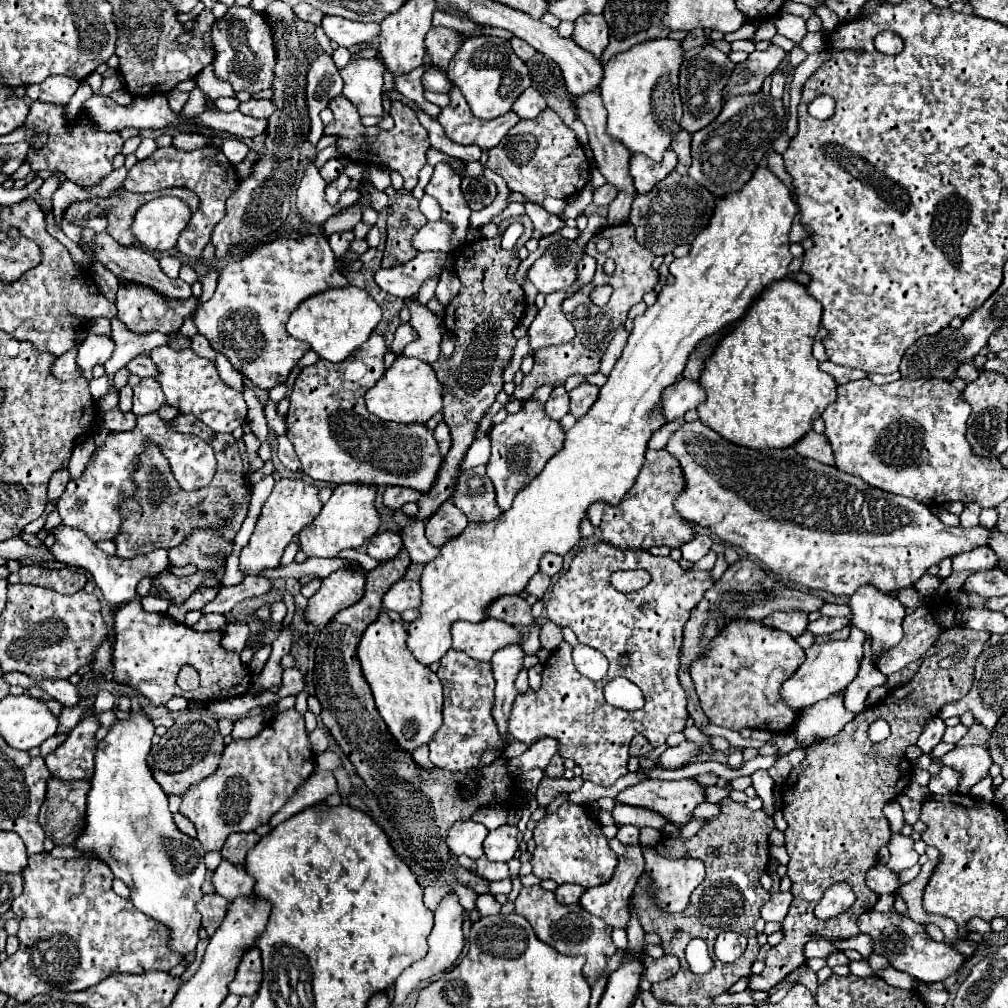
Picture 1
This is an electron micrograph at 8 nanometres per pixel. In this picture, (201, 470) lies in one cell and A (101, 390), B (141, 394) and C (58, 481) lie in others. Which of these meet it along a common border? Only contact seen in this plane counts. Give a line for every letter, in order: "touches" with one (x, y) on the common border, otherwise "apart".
A: apart
B: touches (146, 413)
C: touches (64, 489)

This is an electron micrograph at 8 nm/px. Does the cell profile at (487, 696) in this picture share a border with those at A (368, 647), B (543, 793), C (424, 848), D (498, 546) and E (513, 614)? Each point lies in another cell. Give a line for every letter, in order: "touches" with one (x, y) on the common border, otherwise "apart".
A: touches (442, 707)
B: apart
C: touches (449, 770)
D: touches (444, 653)
E: apart

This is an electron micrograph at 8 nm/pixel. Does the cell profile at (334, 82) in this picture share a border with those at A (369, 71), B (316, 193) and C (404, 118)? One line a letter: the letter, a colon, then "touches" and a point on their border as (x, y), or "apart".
A: touches (342, 81)
B: apart
C: touches (333, 97)

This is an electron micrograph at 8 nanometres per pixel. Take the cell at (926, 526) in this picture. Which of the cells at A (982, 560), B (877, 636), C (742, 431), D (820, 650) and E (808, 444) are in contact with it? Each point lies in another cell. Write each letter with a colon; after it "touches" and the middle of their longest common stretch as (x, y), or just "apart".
A: touches (970, 551)
B: touches (872, 588)
C: touches (740, 445)
D: apart
E: touches (811, 458)

